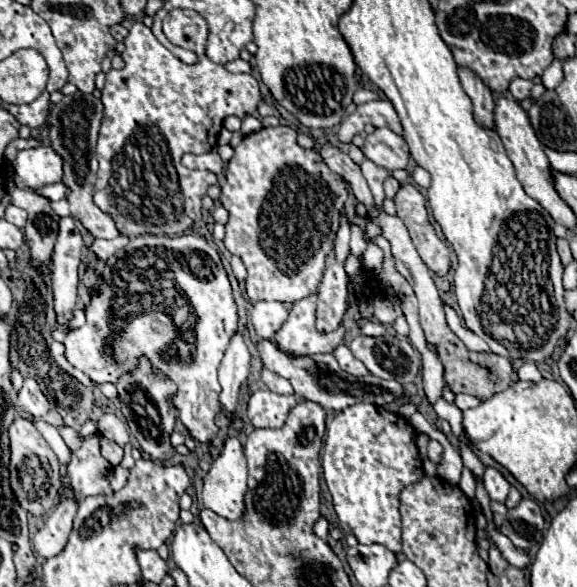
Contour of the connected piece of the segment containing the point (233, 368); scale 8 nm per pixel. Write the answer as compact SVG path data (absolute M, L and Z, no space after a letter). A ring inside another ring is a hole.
M237 333L227 351L225 351L225 357L221 361L221 367L219 367L219 383L221 383L221 395L219 395L219 403L221 403L221 411L217 415L217 439L213 439L213 443L209 445L209 453L213 459L217 459L217 455L221 455L221 447L229 435L229 415L235 413L235 407L237 407L237 397L239 397L239 389L241 385L247 381L247 375L249 375L249 351L247 351L247 345L243 343L241 335Z

